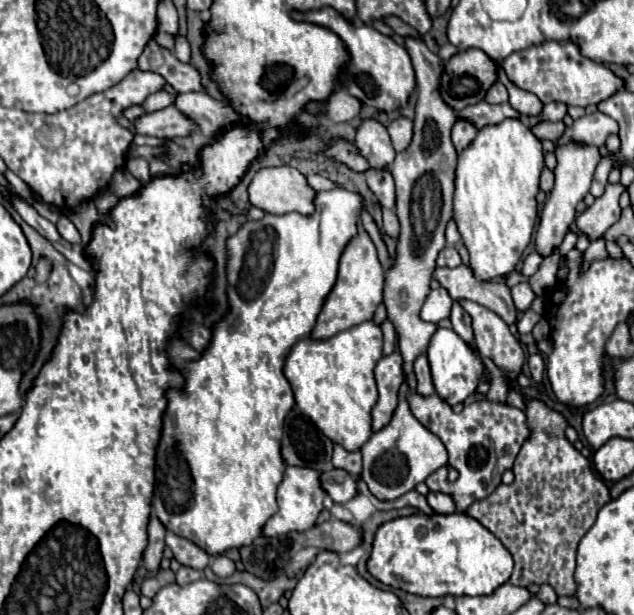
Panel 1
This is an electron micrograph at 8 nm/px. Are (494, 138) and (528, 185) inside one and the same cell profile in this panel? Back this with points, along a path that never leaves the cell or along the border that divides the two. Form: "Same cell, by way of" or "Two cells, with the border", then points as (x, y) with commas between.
Same cell, by way of (503, 143)

